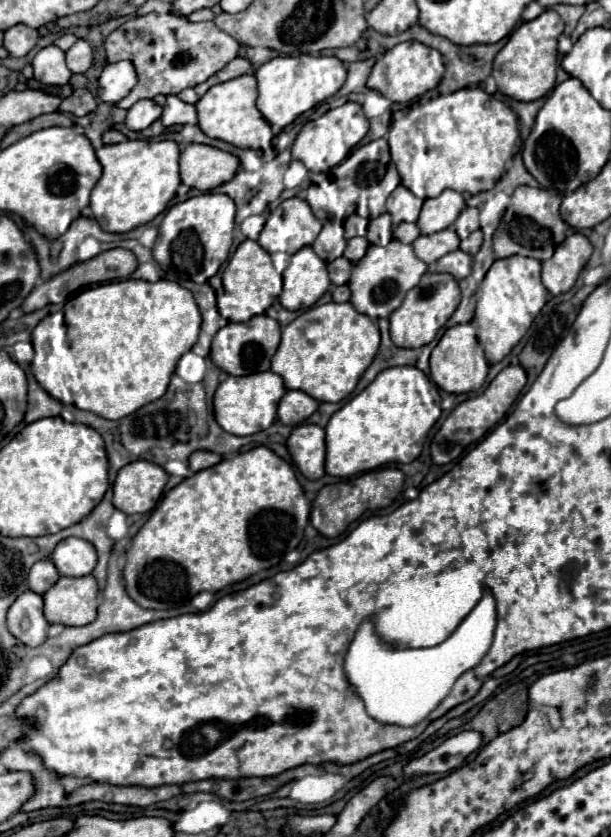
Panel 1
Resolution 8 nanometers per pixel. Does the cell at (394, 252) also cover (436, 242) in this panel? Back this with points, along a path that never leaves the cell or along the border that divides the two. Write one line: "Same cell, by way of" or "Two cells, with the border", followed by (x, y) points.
Two cells, with the border (412, 244), (413, 249), (415, 250), (415, 255), (417, 255), (417, 257), (419, 257), (421, 261), (424, 261), (430, 268)

